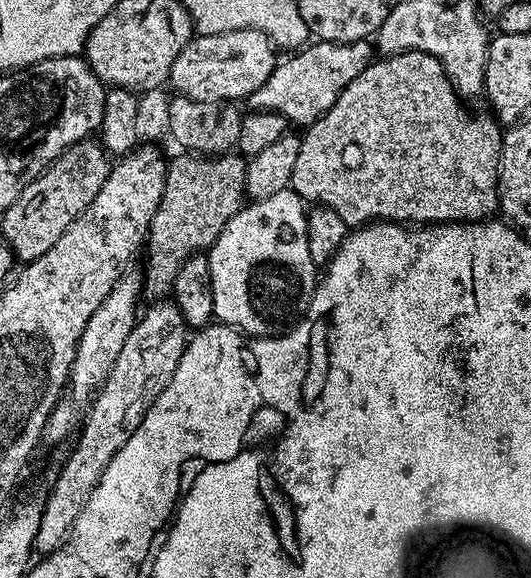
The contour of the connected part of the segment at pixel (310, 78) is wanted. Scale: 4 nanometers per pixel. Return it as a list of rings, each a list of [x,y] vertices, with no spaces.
[[[318,40],[307,43],[297,49],[287,60],[279,59],[274,65],[272,74],[248,98],[251,109],[264,112],[278,112],[291,125],[302,124],[309,126],[327,112],[340,98],[344,86],[352,82],[372,62],[370,56],[372,44],[370,40],[351,40],[349,42],[335,42],[332,40]]]

